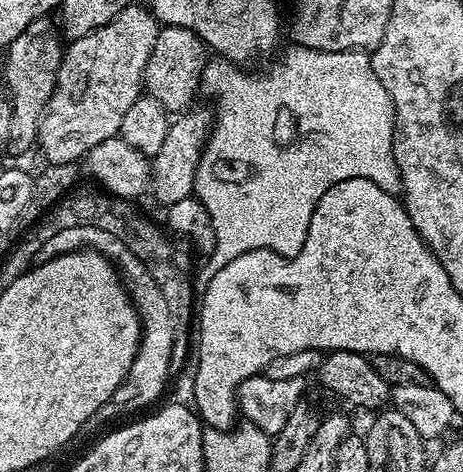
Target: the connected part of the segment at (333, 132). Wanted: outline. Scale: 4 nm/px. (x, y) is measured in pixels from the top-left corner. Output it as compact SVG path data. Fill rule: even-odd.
M302 47L292 48L292 53L287 53L283 57L283 62L280 65L272 67L268 73L246 73L246 68L240 67L238 64L232 63L226 59L211 59L208 60L205 71L203 72L203 83L201 86L202 92L208 93L209 96L215 97L215 109L213 108L213 124L211 126L211 136L207 139L207 144L203 146L203 154L199 160L197 167L197 175L195 176L195 191L194 196L198 197L199 201L205 207L205 211L209 211L209 219L213 219L213 231L217 235L217 243L213 247L213 251L209 254L211 265L207 265L203 270L198 270L197 281L200 286L207 286L211 282L211 276L217 271L221 271L221 267L225 267L225 263L229 263L233 259L237 259L237 255L245 255L249 251L257 251L258 249L268 249L282 257L296 257L301 251L301 247L307 238L309 231L309 223L313 219L313 211L317 207L317 203L321 199L321 195L325 195L325 191L329 191L329 187L333 187L337 183L341 183L345 179L369 179L373 183L377 183L377 187L381 187L381 191L386 193L398 194L401 186L399 183L399 168L397 167L397 159L393 155L393 139L395 138L395 108L393 107L393 99L389 99L389 91L385 91L385 83L381 83L381 79L377 77L377 71L371 66L370 56L363 51L352 51L350 53L330 53L329 51L317 51L316 49L305 49Z

